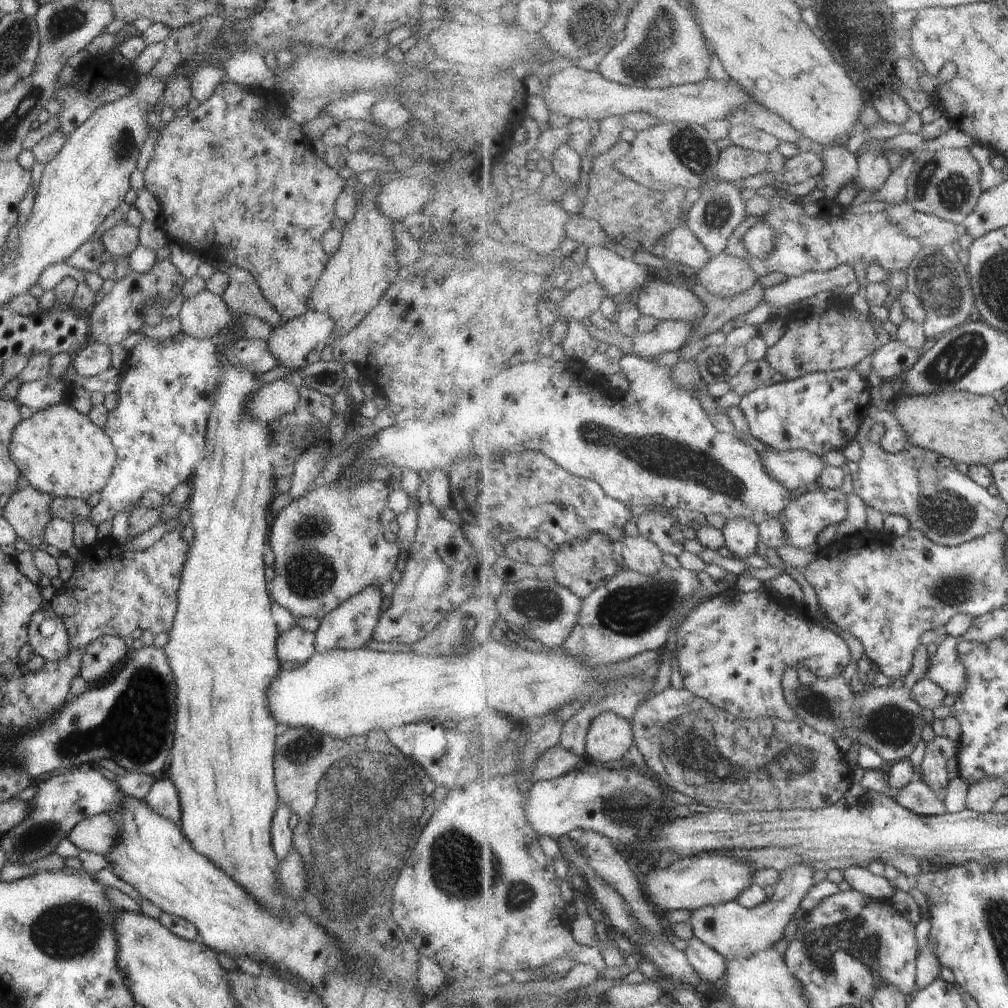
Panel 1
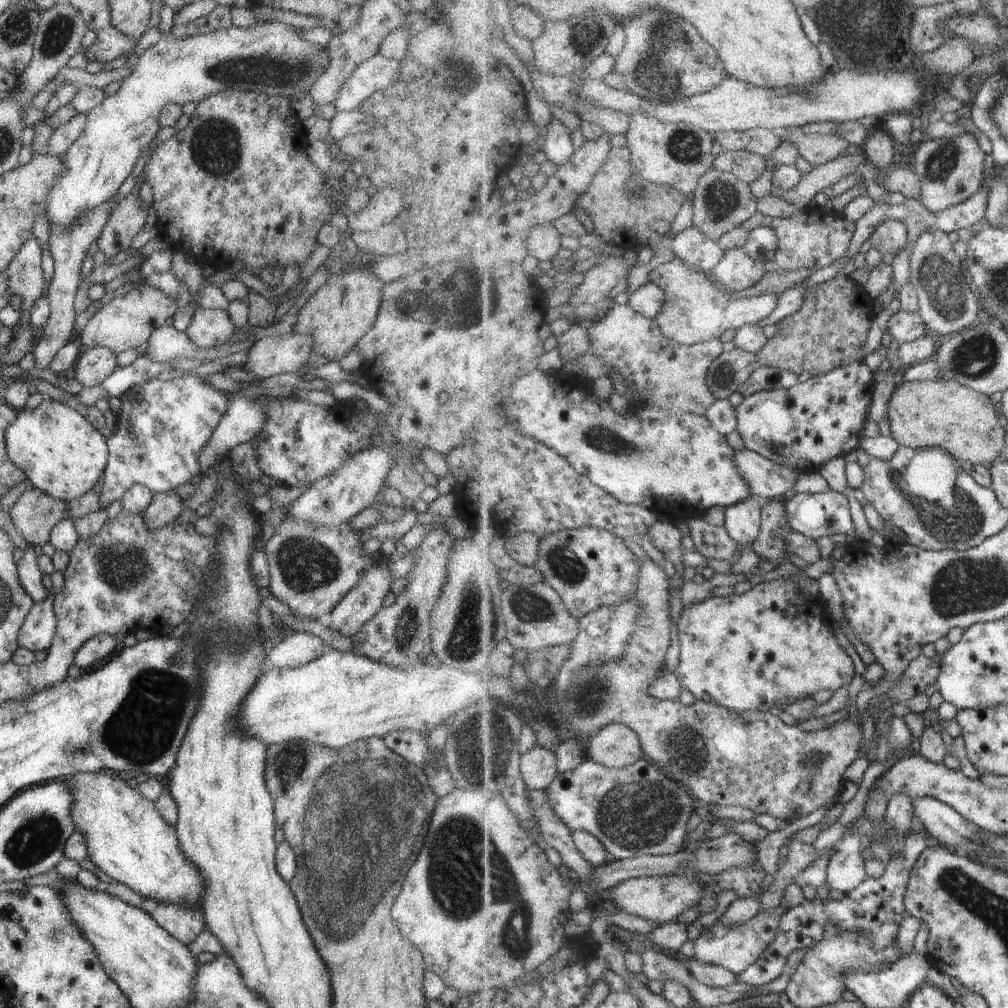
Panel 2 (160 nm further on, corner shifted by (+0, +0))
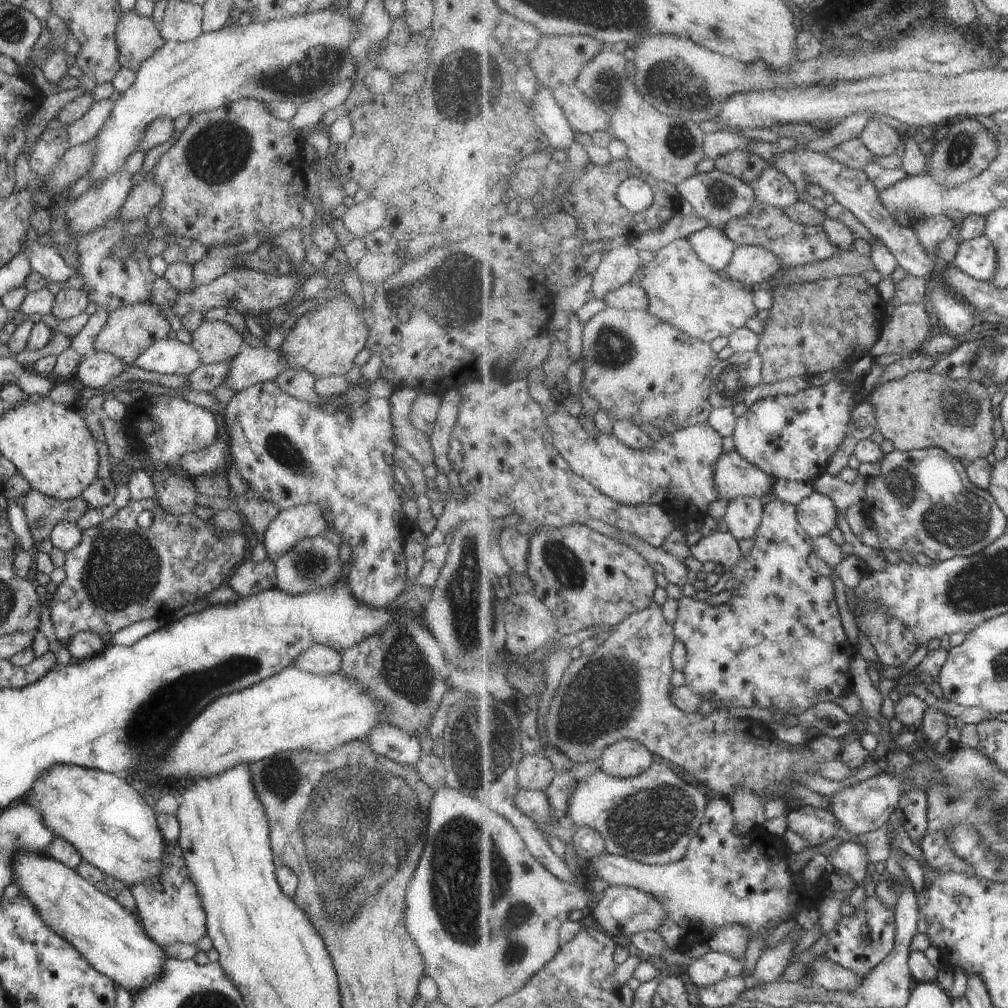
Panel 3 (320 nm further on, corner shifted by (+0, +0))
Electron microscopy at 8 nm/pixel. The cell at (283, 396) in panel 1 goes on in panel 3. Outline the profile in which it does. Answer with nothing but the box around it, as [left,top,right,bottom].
[178,433,228,478]

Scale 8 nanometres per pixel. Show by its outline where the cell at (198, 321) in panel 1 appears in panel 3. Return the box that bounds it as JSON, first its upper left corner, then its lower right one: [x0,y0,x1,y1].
[190,320,244,365]

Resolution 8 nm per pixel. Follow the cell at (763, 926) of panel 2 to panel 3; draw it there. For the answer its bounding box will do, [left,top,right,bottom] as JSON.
[688,951,745,990]

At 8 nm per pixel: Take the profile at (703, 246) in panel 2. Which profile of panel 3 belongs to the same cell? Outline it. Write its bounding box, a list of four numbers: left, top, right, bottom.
[688,226,738,274]

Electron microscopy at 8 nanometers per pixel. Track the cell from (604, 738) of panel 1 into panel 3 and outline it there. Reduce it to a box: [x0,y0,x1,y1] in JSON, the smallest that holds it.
[600,739,656,779]

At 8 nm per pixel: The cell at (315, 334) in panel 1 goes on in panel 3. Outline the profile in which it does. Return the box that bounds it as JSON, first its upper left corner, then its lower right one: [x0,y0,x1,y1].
[220,346,285,392]

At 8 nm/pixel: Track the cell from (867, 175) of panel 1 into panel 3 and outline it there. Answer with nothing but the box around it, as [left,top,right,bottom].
[860,121,902,156]

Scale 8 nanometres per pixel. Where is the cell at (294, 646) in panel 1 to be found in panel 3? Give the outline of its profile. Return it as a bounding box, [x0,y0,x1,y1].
[295,644,341,673]

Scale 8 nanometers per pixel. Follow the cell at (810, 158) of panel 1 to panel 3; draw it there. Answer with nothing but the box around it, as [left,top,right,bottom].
[752,167,797,210]

